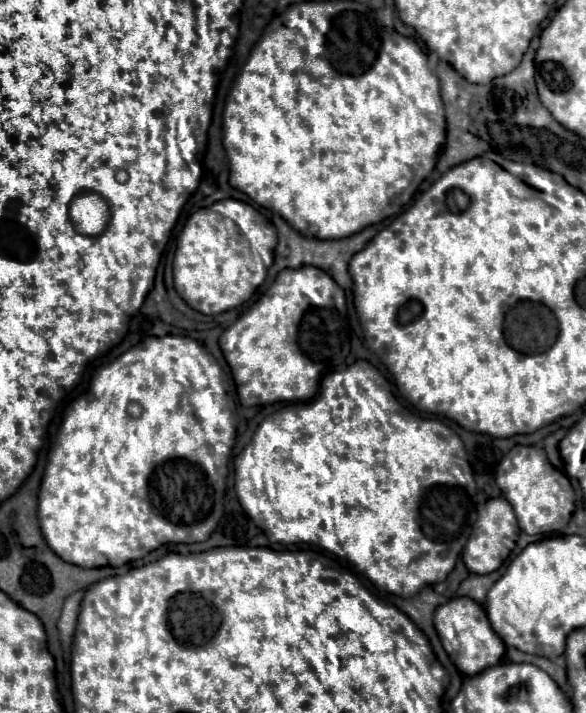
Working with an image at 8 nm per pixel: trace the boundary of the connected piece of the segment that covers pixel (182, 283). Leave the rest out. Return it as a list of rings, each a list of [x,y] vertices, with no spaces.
[[[234,199],[218,201],[186,221],[174,255],[174,287],[192,309],[204,315],[234,309],[248,301],[264,282],[276,243],[276,227],[252,205]]]

